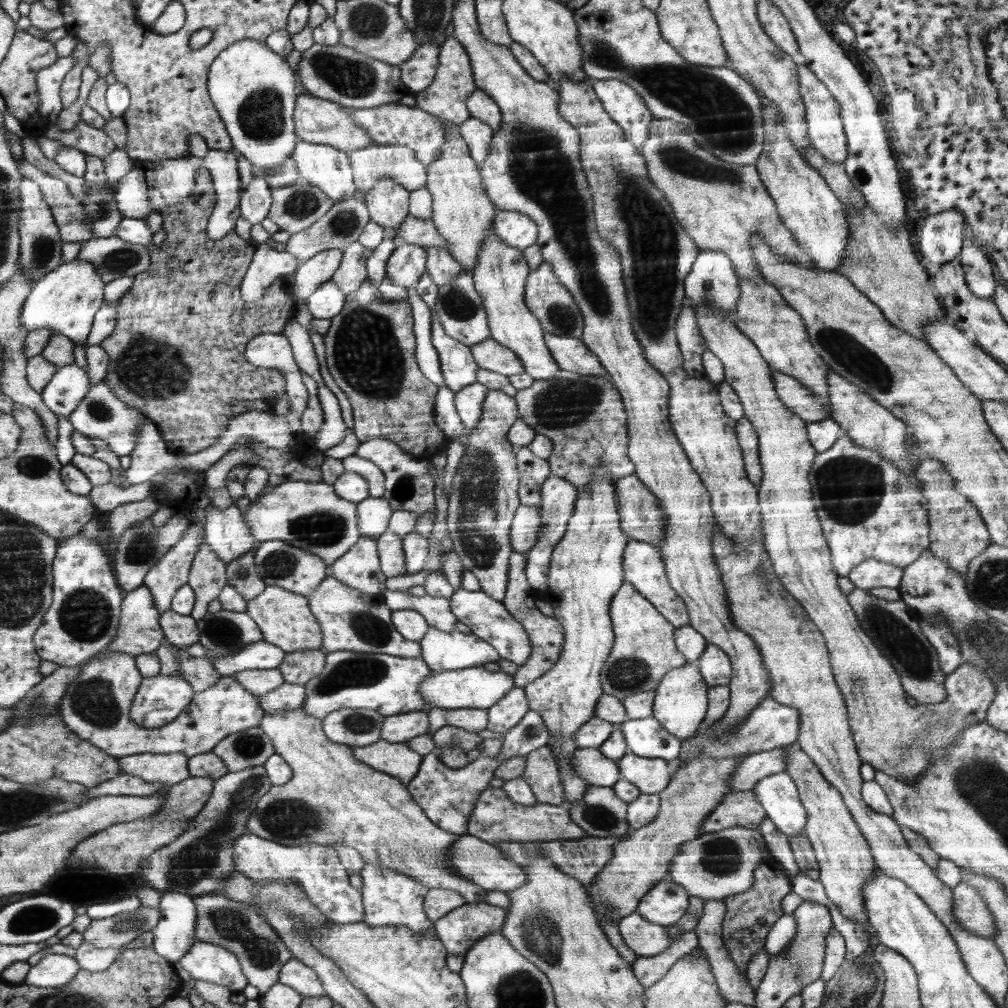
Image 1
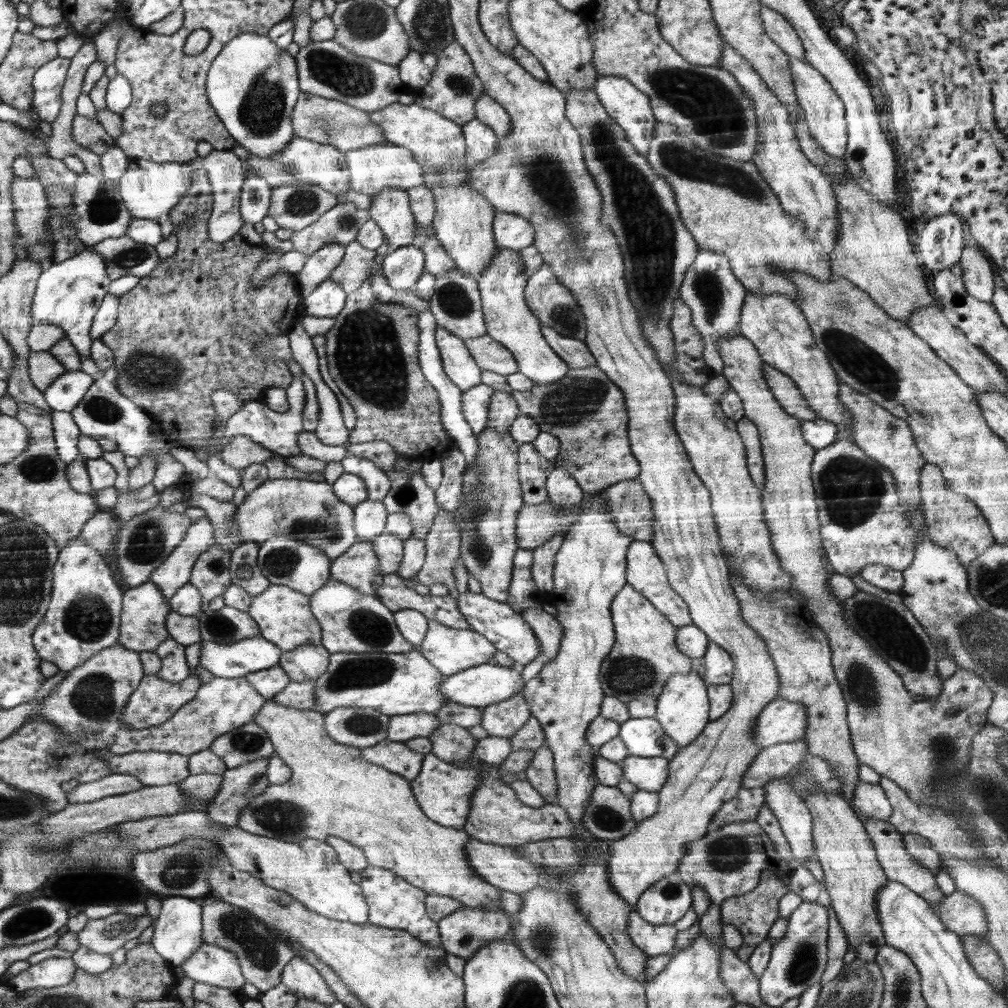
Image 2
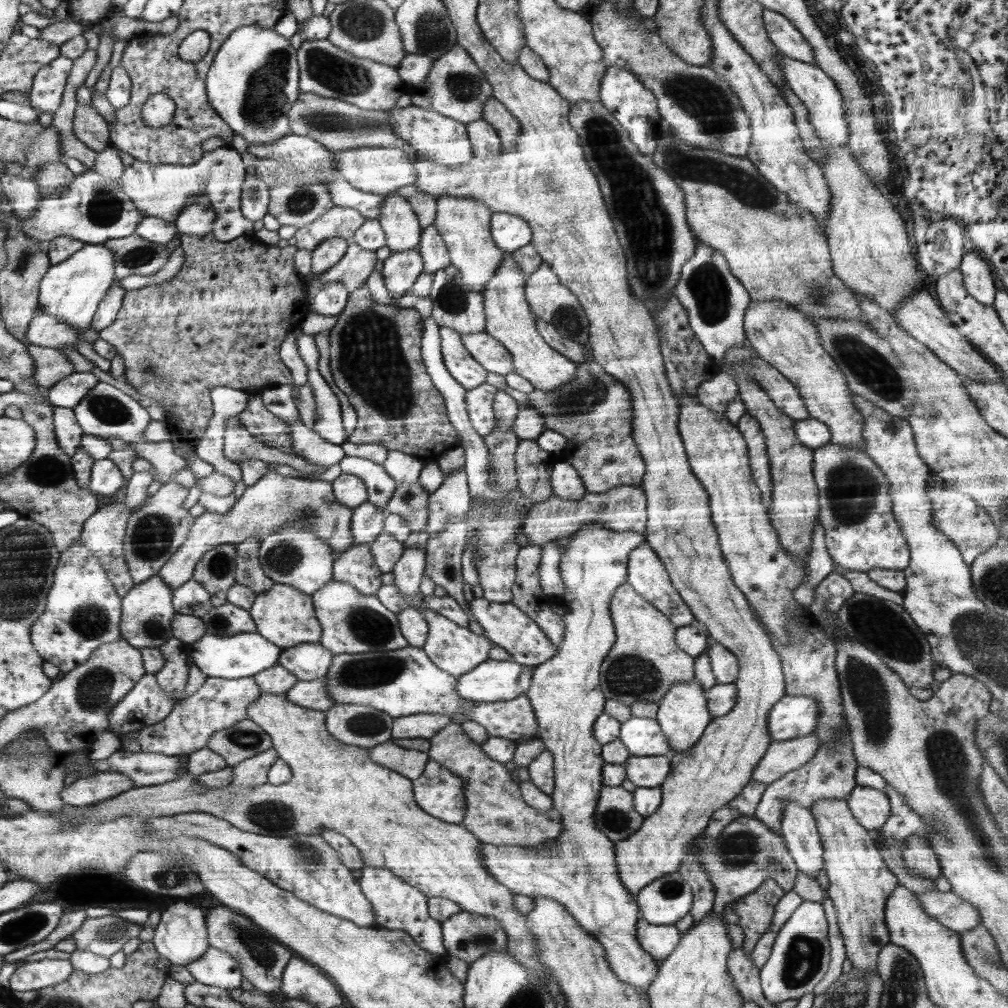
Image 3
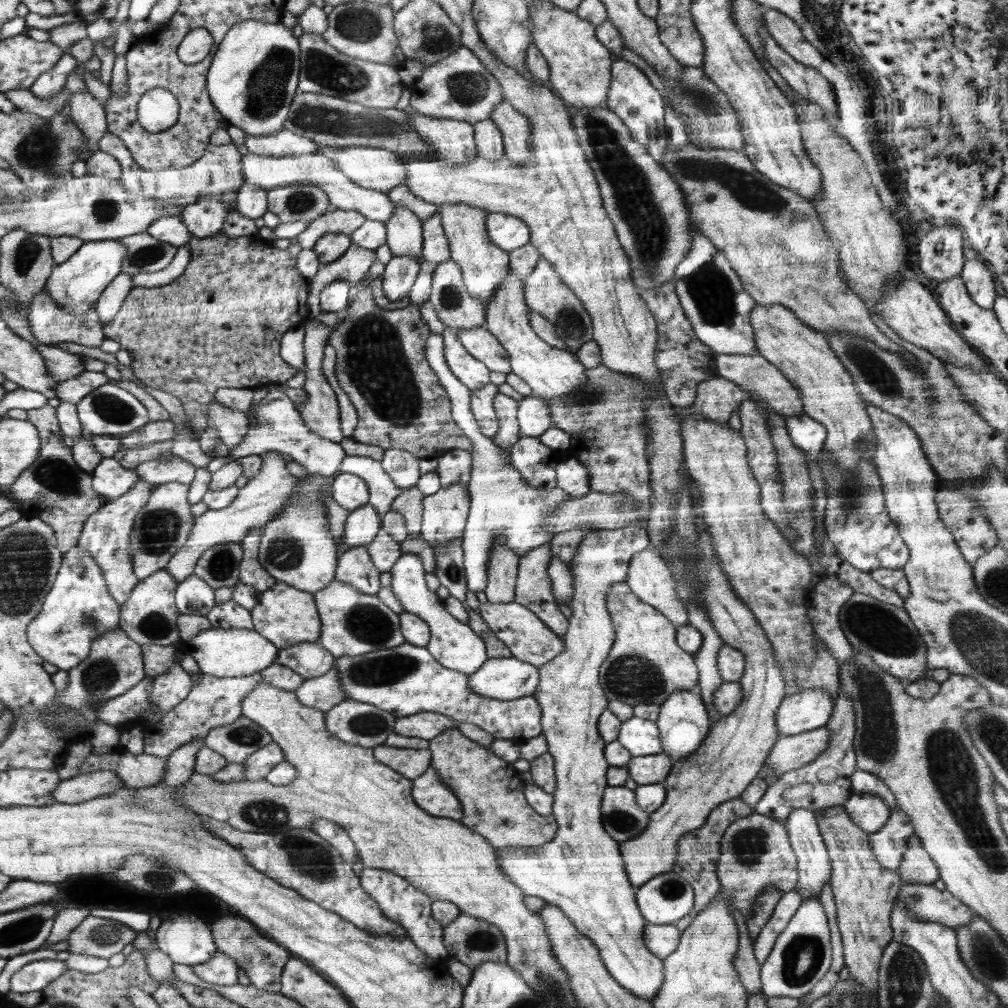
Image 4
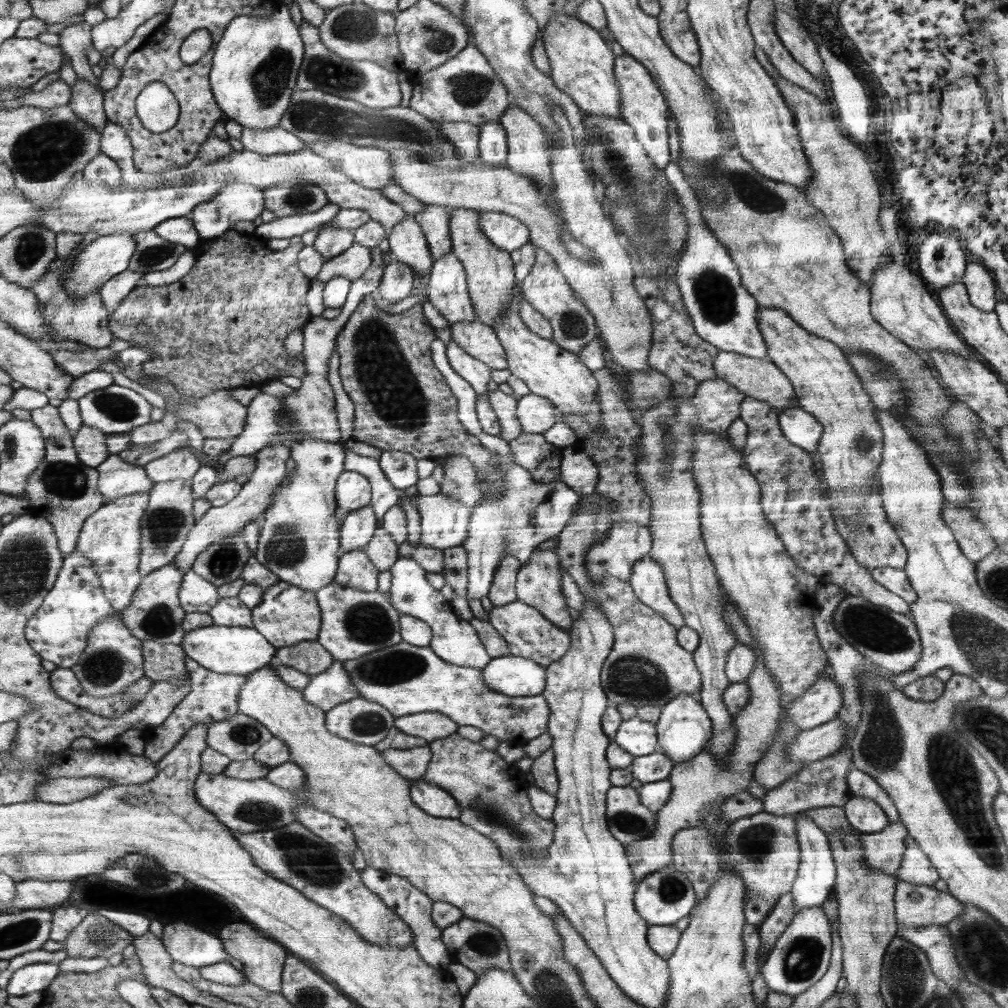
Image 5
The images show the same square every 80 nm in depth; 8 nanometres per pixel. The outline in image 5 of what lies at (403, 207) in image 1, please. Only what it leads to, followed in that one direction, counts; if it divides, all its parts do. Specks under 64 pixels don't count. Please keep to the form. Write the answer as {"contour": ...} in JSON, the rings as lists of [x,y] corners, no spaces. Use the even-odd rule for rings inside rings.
{"contour":[[[415,215],[404,217],[387,233],[392,259],[410,266],[416,284],[423,279],[426,280],[431,274],[435,258],[431,254],[422,227],[416,222]]]}

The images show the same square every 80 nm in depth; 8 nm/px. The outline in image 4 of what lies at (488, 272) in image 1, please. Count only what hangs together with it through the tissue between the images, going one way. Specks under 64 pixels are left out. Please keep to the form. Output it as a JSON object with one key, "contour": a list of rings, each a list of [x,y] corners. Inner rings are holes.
{"contour":[[[510,271],[485,312],[485,328],[507,349],[511,373],[525,380],[534,395],[544,399],[572,400],[582,390],[583,384],[587,383],[586,369],[578,361],[576,353],[568,349],[560,350],[539,338],[532,330],[529,311],[523,281]]]}

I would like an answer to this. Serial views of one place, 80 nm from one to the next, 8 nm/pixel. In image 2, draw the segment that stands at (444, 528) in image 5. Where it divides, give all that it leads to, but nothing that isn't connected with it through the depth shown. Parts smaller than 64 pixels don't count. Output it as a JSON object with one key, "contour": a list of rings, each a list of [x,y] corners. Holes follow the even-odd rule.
{"contour":[[[454,444],[450,446],[448,456],[442,460],[442,480],[434,492],[438,509],[453,514],[461,503],[462,481],[467,462],[462,451]]]}

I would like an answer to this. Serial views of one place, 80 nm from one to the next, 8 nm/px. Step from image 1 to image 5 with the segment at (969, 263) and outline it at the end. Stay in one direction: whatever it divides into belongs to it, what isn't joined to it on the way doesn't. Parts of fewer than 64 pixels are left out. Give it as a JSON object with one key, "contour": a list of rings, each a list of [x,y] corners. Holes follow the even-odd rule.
{"contour":[[[970,262],[966,266],[962,284],[967,290],[969,302],[976,308],[984,312],[992,312],[995,309],[997,300],[993,278],[990,278],[990,274],[982,264]]]}

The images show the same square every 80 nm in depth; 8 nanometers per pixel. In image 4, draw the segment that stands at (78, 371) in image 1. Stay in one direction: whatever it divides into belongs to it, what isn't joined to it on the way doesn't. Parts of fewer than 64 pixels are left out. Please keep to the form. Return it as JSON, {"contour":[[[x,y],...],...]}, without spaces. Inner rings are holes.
{"contour":[[[84,371],[74,378],[59,382],[56,387],[56,397],[60,403],[78,405],[80,400],[97,388],[108,383],[109,378],[103,372]]]}

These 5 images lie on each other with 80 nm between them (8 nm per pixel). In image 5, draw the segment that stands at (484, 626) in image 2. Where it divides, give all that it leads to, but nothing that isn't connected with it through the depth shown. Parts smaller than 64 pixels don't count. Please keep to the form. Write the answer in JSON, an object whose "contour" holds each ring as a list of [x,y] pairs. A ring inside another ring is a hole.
{"contour":[[[516,600],[510,605],[496,606],[488,612],[489,623],[500,633],[507,642],[510,655],[530,658],[534,662],[542,663],[545,667],[559,661],[566,656],[571,648],[570,631],[556,626],[536,607]]]}

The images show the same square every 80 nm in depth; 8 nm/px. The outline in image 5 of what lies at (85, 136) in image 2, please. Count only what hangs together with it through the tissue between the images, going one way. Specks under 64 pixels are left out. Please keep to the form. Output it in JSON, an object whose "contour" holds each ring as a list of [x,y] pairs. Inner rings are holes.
{"contour":[[[77,77],[74,86],[71,86],[71,99],[67,105],[91,128],[103,132],[108,120],[103,109],[102,89]]]}

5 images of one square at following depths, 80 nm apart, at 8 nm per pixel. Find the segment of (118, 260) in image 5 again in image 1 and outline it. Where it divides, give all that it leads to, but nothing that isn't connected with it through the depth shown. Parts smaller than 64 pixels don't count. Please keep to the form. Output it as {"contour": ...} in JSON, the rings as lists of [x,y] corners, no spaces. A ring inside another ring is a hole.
{"contour":[[[76,258],[64,263],[48,273],[46,277],[34,283],[31,294],[28,294],[20,316],[24,329],[31,331],[52,329],[74,342],[75,346],[88,347],[87,338],[91,334],[95,314],[102,308],[105,300],[106,283],[100,279],[99,268],[88,260]]]}

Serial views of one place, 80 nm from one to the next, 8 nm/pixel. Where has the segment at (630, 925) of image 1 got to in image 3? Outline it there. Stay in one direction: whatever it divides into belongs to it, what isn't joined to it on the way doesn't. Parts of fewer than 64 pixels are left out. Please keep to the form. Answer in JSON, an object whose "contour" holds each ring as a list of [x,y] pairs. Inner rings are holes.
{"contour":[[[642,917],[638,922],[638,941],[657,960],[665,959],[677,947],[681,933],[674,925],[655,925]]]}

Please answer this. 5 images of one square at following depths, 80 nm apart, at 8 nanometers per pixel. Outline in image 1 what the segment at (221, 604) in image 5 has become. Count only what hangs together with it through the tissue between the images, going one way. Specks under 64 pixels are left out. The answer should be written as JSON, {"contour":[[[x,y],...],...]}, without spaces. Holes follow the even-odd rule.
{"contour":[[[224,608],[216,613],[208,612],[206,616],[197,621],[197,629],[198,642],[206,648],[207,655],[225,656],[225,654],[231,654],[249,644],[263,640],[263,631],[259,629],[258,623],[251,615]]]}

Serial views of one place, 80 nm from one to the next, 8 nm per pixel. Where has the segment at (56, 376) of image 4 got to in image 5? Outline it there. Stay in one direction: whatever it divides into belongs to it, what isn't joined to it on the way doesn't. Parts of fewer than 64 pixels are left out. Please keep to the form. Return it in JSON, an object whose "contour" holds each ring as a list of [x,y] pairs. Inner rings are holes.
{"contour":[[[106,347],[86,349],[86,351],[57,350],[50,353],[64,371],[78,378],[91,370],[97,369],[99,364],[110,360],[118,352]]]}

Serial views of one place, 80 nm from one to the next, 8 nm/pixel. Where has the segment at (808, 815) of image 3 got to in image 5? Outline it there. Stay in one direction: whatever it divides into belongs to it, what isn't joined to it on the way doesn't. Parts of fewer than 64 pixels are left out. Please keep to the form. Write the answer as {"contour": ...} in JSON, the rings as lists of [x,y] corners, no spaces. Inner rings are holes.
{"contour":[[[796,816],[798,818],[798,842],[801,847],[801,862],[798,877],[791,893],[795,902],[795,914],[803,908],[821,906],[833,893],[836,882],[836,866],[832,858],[832,849],[825,832],[808,816]]]}

